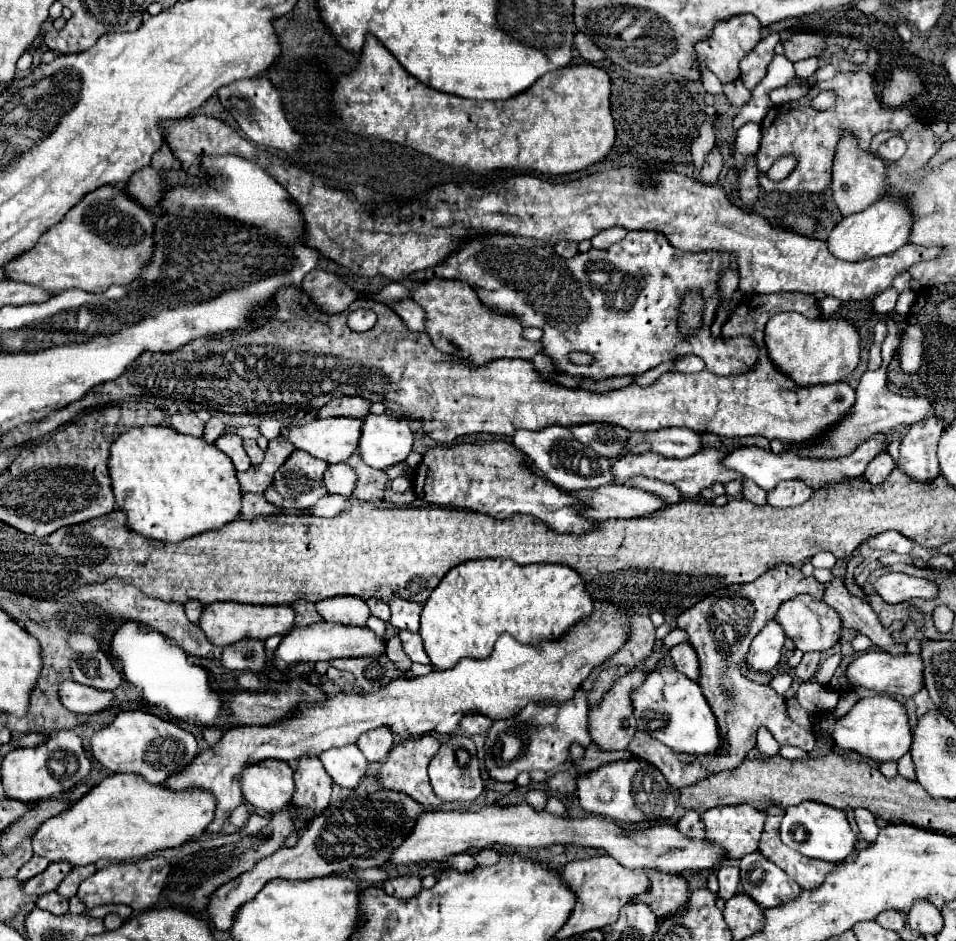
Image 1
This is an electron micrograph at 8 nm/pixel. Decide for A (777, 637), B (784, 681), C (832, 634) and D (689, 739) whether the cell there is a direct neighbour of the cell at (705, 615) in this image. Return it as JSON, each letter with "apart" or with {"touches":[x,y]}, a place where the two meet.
{"A":{"touches":[754,638]},"B":{"touches":[776,691]},"C":{"touches":[796,596]},"D":{"touches":[714,719]}}

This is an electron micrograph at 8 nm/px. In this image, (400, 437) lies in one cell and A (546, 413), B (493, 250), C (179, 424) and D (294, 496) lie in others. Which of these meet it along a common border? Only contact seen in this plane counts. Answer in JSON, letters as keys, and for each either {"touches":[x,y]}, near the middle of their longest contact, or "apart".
{"A":{"touches":[396,416]},"B":"apart","C":"apart","D":"apart"}

